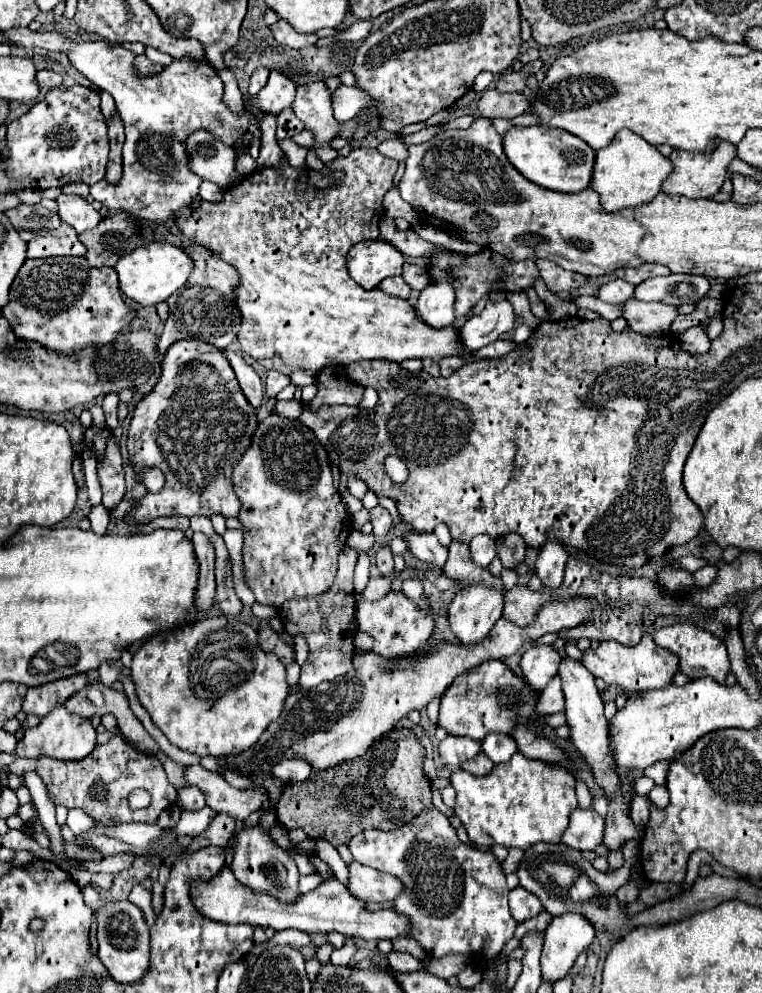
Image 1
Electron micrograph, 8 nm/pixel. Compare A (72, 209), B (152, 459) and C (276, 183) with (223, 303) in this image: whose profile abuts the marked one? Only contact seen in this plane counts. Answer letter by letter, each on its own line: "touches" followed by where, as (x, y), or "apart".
A: apart
B: touches (195, 340)
C: touches (235, 293)

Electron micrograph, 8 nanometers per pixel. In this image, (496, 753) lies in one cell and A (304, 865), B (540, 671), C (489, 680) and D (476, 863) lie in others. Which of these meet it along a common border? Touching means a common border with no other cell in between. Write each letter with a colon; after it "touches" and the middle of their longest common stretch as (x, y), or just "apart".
A: apart
B: apart
C: touches (497, 732)
D: apart

